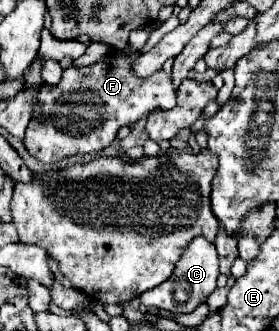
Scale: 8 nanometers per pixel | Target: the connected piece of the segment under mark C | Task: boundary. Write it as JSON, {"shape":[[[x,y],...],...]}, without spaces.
{"shape":[[[197,236],[183,252],[183,256],[175,264],[175,272],[169,280],[159,284],[157,288],[141,294],[141,302],[145,306],[157,306],[165,308],[173,314],[189,314],[197,308],[199,302],[205,302],[207,296],[217,288],[217,276],[219,276],[219,254],[215,252],[215,244],[207,242],[203,236]]]}

